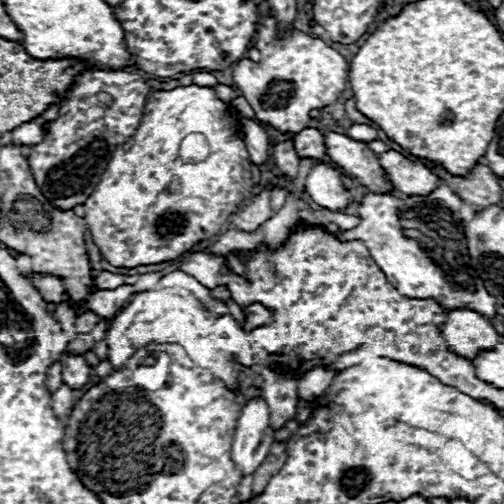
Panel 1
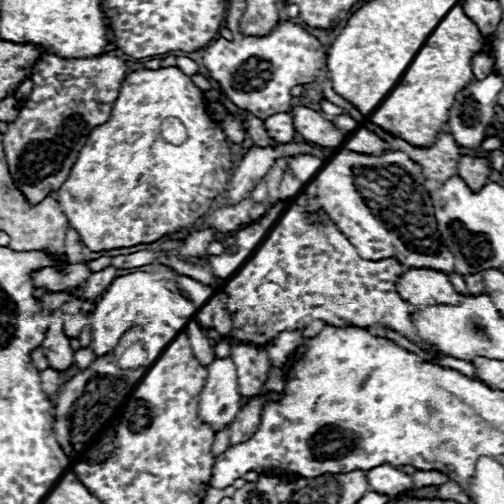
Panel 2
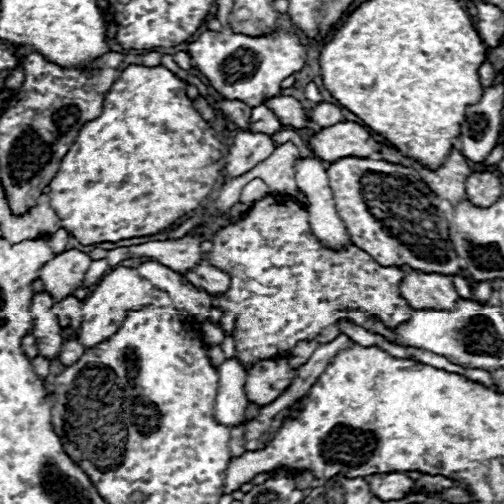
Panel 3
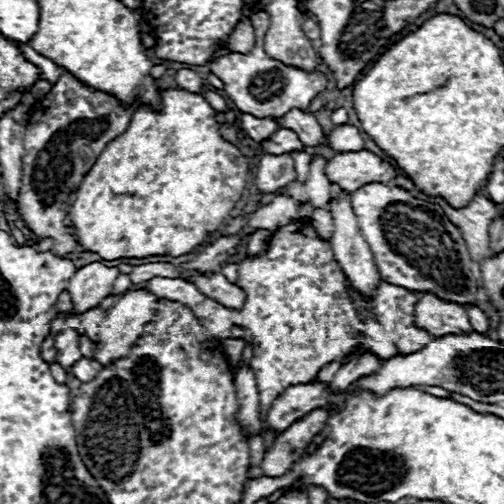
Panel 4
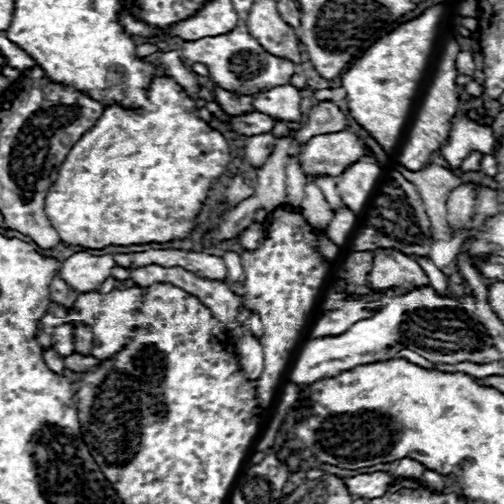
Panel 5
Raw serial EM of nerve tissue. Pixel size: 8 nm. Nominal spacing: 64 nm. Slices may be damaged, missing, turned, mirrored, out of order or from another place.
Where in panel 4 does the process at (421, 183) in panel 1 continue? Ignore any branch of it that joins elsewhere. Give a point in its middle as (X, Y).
(350, 170)

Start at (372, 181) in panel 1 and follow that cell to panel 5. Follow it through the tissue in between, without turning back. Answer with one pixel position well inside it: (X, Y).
(283, 103)

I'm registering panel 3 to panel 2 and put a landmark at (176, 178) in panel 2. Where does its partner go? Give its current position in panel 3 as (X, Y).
(166, 170)

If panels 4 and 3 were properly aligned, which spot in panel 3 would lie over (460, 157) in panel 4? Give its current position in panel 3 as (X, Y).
(433, 126)

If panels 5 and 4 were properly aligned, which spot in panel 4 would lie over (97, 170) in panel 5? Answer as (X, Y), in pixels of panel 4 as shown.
(119, 184)

